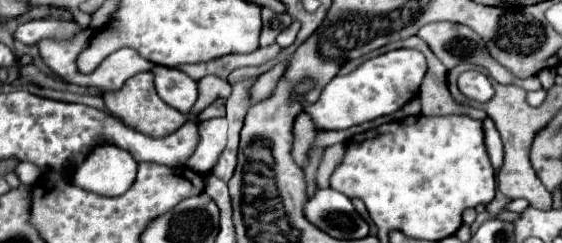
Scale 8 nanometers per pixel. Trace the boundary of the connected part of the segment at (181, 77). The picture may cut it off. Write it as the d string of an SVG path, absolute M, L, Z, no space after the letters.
M155 65L153 73L159 97L173 109L189 115L197 101L197 83L189 75L169 67Z

